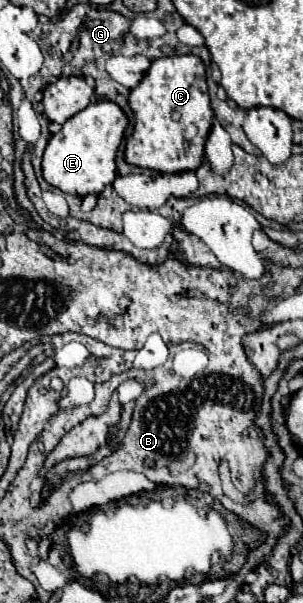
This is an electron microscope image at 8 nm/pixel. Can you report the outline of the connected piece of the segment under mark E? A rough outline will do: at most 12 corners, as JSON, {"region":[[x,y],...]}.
{"region":[[92,101],[52,135],[44,179],[100,193],[116,177],[126,113]]}

